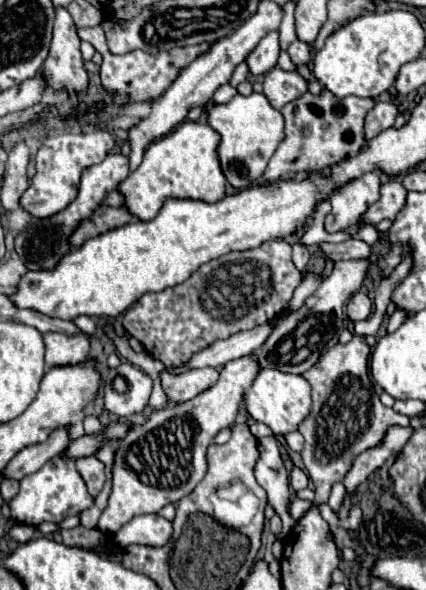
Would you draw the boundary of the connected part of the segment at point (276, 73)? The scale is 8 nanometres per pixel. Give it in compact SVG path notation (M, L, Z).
M274 68L264 78L264 94L270 100L272 108L282 110L288 102L298 100L308 92L308 82L294 70L284 72L280 68Z

